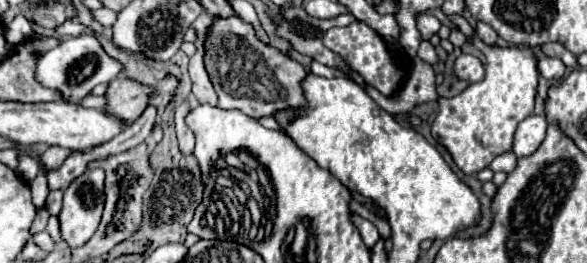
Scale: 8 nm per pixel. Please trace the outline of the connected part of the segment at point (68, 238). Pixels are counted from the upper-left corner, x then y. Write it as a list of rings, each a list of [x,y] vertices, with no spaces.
[[[86,171],[64,191],[64,207],[58,215],[62,239],[70,247],[82,247],[98,229],[104,209],[104,171]]]

